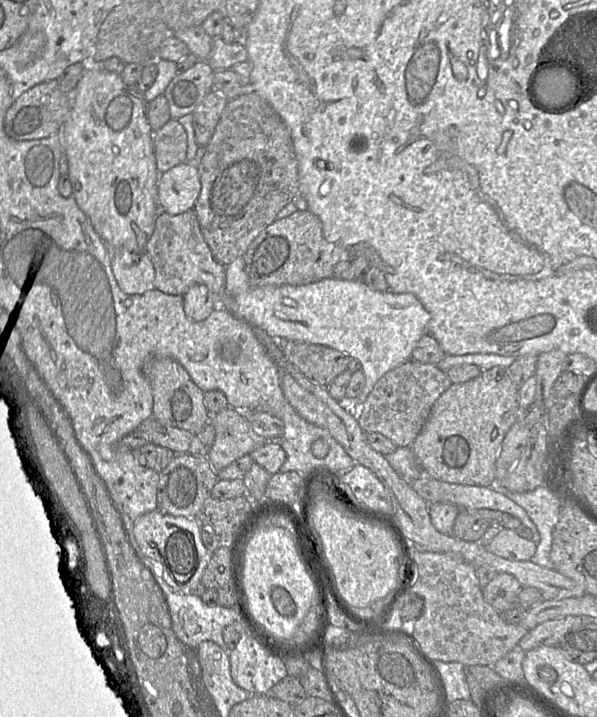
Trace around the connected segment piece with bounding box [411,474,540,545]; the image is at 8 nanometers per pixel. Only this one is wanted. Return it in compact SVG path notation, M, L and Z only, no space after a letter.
M423 474L411 483L412 488L428 503L445 502L460 509L487 508L502 511L518 518L533 533L532 542L540 543L540 534L527 512L500 492L497 486L477 486L448 483Z

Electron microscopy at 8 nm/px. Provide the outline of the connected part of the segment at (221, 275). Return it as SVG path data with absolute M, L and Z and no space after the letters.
M195 209L171 215L162 211L155 222L155 229L145 251L154 266L156 289L170 295L183 295L191 286L206 285L223 307L226 266L217 262L202 234Z

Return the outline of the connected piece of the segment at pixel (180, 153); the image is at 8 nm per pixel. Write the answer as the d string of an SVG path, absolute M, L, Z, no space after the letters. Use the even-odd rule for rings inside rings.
M171 118L163 127L154 132L154 153L160 173L186 162L187 150L187 133L177 119Z

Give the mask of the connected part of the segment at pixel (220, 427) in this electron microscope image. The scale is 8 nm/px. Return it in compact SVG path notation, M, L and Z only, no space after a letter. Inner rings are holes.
M230 406L211 414L209 423L214 426L215 440L207 458L216 473L268 441L253 430L245 412Z

